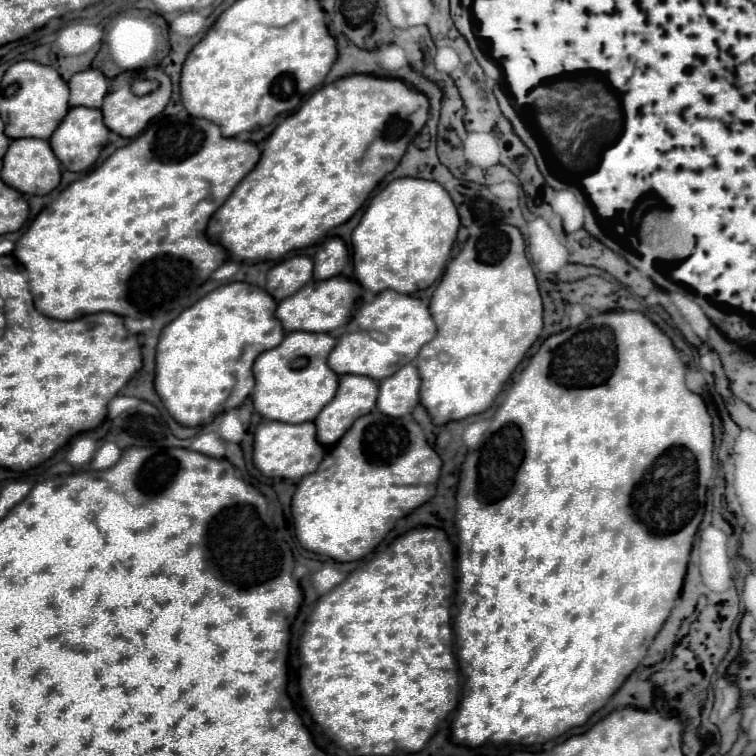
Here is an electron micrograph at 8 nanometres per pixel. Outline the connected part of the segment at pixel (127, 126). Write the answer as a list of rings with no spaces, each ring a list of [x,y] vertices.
[[[146,68],[146,70],[144,70],[144,78],[154,78],[154,80],[158,80],[160,86],[158,86],[154,92],[150,92],[150,94],[136,96],[136,94],[130,90],[130,84],[134,82],[134,72],[124,72],[124,74],[120,74],[120,76],[116,76],[116,78],[112,80],[110,90],[108,90],[106,98],[104,98],[104,104],[102,104],[104,124],[106,124],[112,132],[116,132],[116,134],[120,134],[120,136],[124,136],[124,138],[134,138],[134,136],[138,136],[138,134],[146,128],[146,124],[166,108],[166,104],[168,104],[168,100],[170,100],[172,84],[170,84],[170,78],[164,74],[162,68]]]

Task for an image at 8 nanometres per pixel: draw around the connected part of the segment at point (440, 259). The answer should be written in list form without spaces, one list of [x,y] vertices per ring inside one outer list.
[[[398,178],[390,182],[368,202],[360,224],[352,232],[352,262],[356,282],[374,294],[388,288],[400,294],[412,294],[416,290],[432,286],[446,268],[446,260],[456,240],[458,226],[460,218],[456,206],[438,182],[420,178]]]

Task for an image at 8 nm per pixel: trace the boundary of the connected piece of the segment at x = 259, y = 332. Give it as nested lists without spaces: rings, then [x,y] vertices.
[[[230,282],[224,284],[194,306],[186,308],[176,320],[164,326],[160,332],[160,340],[156,346],[156,376],[154,376],[154,390],[160,396],[162,404],[166,406],[168,414],[180,426],[202,426],[212,422],[218,410],[232,410],[238,408],[252,392],[252,362],[264,350],[278,346],[284,340],[284,330],[280,322],[276,322],[276,302],[268,298],[262,288],[250,286],[246,282]]]

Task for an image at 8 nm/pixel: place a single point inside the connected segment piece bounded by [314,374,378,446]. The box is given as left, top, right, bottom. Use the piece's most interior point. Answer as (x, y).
(356, 396)

